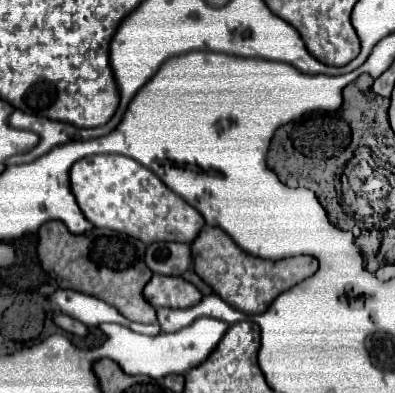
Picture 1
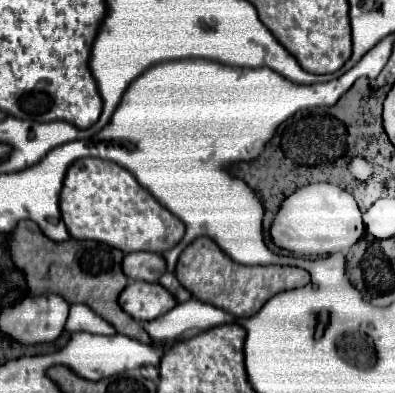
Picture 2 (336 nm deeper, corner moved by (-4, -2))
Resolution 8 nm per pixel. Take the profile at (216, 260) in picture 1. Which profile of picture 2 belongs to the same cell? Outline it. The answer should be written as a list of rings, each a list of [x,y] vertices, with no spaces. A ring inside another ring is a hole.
[[[198,237],[182,251],[178,265],[176,265],[176,277],[188,291],[192,291],[192,295],[196,299],[210,303],[214,307],[220,307],[220,309],[232,313],[234,317],[252,317],[276,293],[304,287],[310,283],[310,273],[300,267],[240,265],[240,263],[232,261],[210,237]]]

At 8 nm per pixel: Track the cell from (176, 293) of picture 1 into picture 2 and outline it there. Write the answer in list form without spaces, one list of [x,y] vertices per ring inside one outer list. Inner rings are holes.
[[[130,281],[120,295],[120,305],[138,321],[156,319],[176,307],[176,297],[160,283]]]

